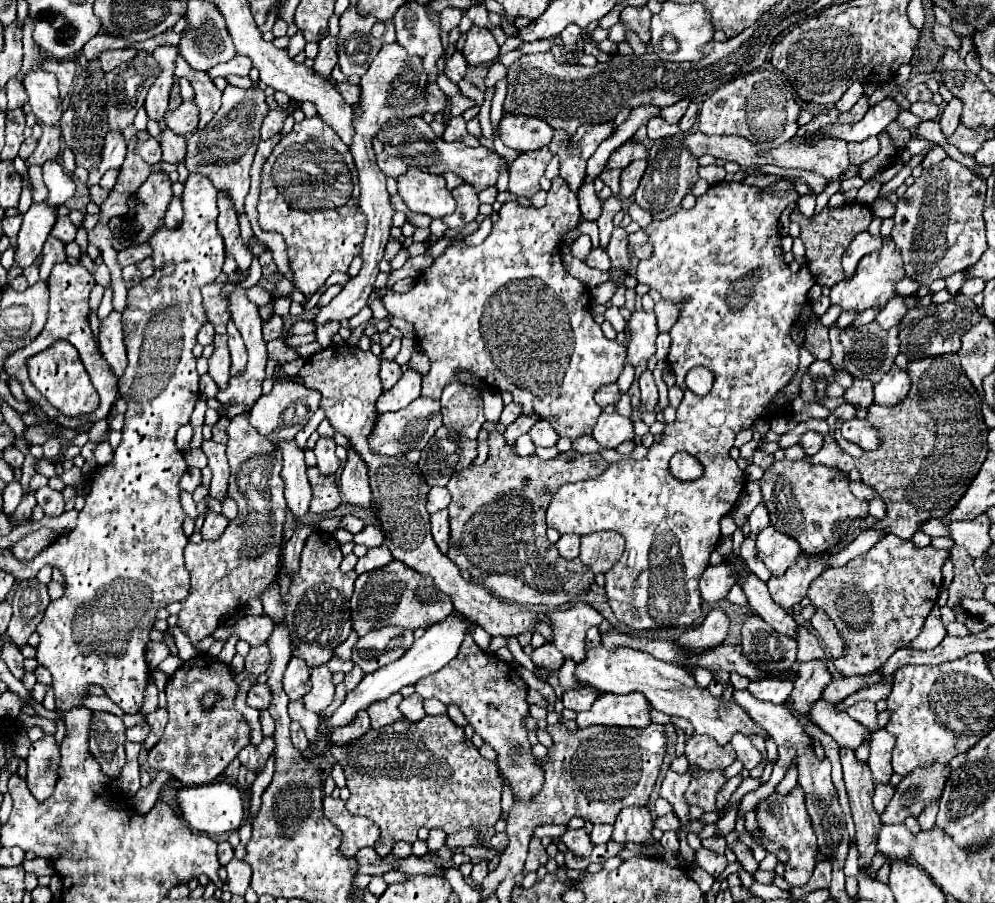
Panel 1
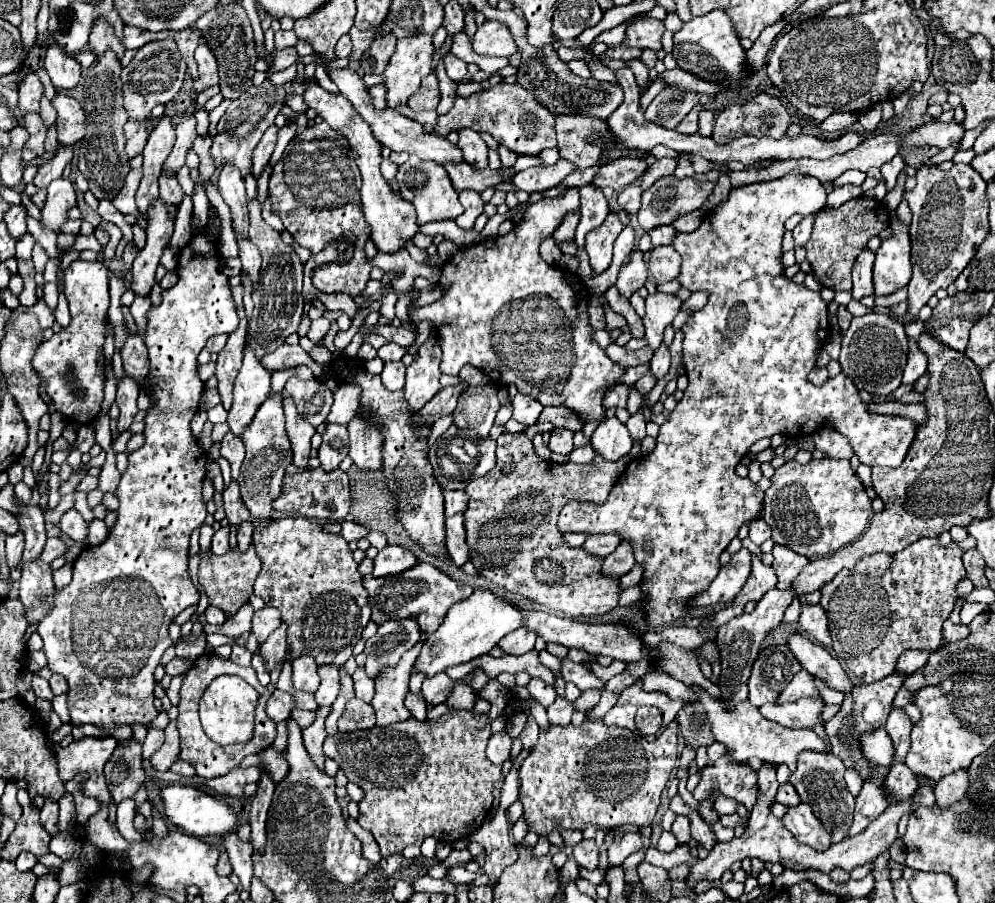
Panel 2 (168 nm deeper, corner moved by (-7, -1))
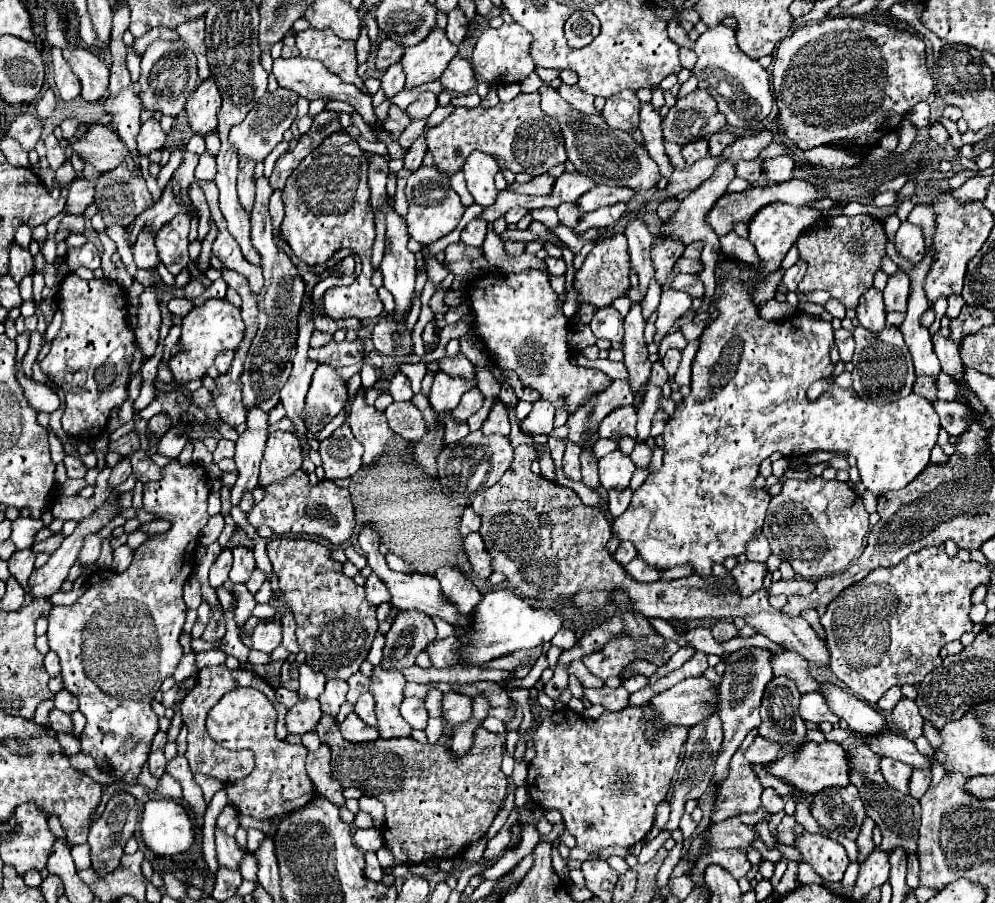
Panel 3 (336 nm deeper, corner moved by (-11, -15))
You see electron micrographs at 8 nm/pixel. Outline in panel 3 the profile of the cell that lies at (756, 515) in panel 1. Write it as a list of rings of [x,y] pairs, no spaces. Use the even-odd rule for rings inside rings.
[[[760,535],[758,539],[754,539],[754,543],[750,543],[750,547],[746,549],[746,557],[750,561],[766,561],[770,553],[772,551],[770,551],[770,545],[768,545],[768,541],[766,541],[764,535]]]

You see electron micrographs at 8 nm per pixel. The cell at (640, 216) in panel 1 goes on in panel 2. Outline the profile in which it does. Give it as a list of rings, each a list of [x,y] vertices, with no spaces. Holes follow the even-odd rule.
[[[672,225],[652,229],[652,231],[650,231],[652,245],[654,245],[654,247],[658,247],[658,245],[672,245],[672,241],[674,241],[674,233],[676,233],[676,229],[674,229]]]

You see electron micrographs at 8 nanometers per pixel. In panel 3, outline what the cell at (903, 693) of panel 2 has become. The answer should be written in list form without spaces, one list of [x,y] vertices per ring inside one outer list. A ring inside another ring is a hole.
[[[926,720],[924,721],[923,735],[928,739],[933,749],[938,749],[943,743],[943,739],[938,734],[938,731]]]

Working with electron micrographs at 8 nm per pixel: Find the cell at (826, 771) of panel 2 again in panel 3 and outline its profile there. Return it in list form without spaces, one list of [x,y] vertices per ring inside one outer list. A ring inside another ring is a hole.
[[[854,785],[830,787],[820,793],[814,793],[810,805],[812,817],[826,831],[842,833],[848,839],[856,839],[864,819],[864,807]]]

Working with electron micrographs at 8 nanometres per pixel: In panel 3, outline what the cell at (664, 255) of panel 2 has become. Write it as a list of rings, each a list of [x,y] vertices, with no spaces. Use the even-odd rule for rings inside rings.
[[[676,273],[670,287],[686,291],[690,297],[702,297],[704,295],[702,281],[698,277],[694,277],[694,275],[688,275],[688,273]]]

